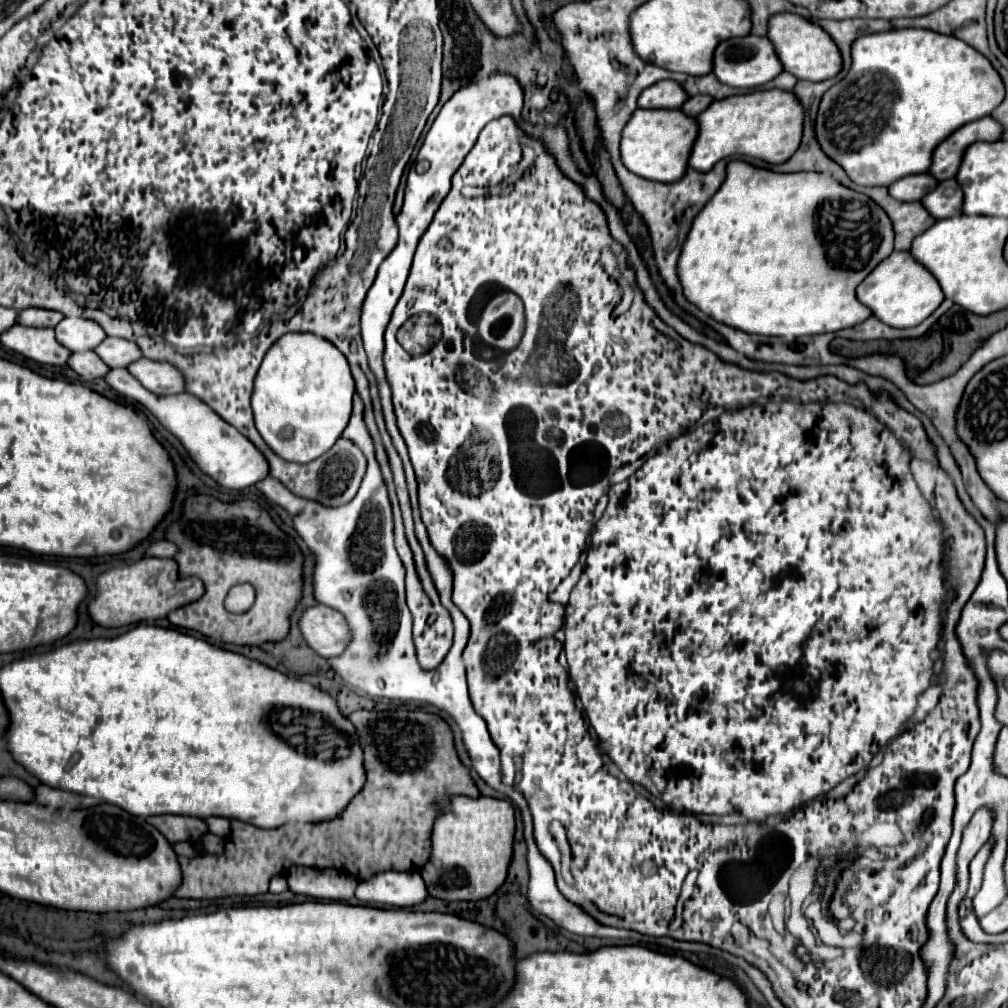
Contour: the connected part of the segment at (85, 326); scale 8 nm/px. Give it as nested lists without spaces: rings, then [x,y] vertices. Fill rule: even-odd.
[[[64,318],[56,326],[56,338],[68,350],[84,352],[84,350],[94,350],[106,338],[106,332],[94,320]]]

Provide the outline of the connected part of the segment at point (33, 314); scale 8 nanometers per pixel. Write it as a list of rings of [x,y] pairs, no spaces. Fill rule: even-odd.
[[[26,308],[20,312],[18,324],[34,326],[34,328],[54,328],[64,318],[62,312],[42,310],[42,308]]]

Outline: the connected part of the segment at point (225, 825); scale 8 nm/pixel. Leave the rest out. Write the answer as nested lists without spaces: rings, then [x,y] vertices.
[[[208,818],[206,822],[208,822],[212,834],[216,834],[216,836],[230,834],[230,822],[228,820],[224,820],[224,818]]]

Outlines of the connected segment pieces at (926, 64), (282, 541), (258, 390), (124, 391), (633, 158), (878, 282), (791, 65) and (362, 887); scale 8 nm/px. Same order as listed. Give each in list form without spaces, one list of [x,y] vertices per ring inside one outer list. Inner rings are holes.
[[[906,28],[906,30],[888,30],[888,32],[880,32],[880,34],[864,34],[860,36],[854,46],[852,46],[852,68],[846,74],[844,80],[840,80],[838,84],[834,84],[822,98],[820,108],[818,108],[818,118],[816,118],[816,138],[822,146],[822,150],[834,160],[838,162],[846,174],[862,186],[888,186],[908,174],[922,174],[928,172],[930,164],[932,164],[932,152],[936,150],[936,146],[946,140],[954,130],[958,130],[960,126],[974,122],[978,118],[988,116],[994,108],[998,108],[1004,100],[1004,82],[1000,78],[1000,74],[994,70],[994,66],[990,64],[990,60],[986,56],[982,56],[980,52],[976,52],[976,48],[972,48],[970,44],[956,40],[954,36],[944,36],[932,30],[922,30],[922,28]]]
[[[194,496],[186,502],[182,518],[170,524],[166,536],[180,548],[174,558],[180,574],[194,574],[206,586],[206,594],[198,602],[168,614],[174,626],[240,646],[280,642],[288,636],[290,616],[302,598],[304,556],[294,538],[284,534],[258,502],[248,498],[220,502],[212,496]],[[244,582],[256,588],[256,604],[244,614],[226,612],[224,598],[228,590]]]
[[[288,332],[266,352],[254,380],[252,410],[266,444],[284,460],[306,464],[328,452],[352,412],[354,378],[346,356],[312,332]]]
[[[126,368],[110,370],[106,382],[122,396],[144,404],[160,420],[160,424],[168,428],[186,446],[186,450],[202,468],[202,472],[212,476],[220,486],[228,490],[242,490],[268,476],[268,462],[264,460],[264,454],[244,434],[236,432],[232,424],[224,422],[206,402],[198,400],[196,396],[186,392],[176,396],[156,396],[148,392]]]
[[[638,108],[622,132],[622,142],[620,142],[622,162],[630,172],[642,178],[656,180],[656,182],[678,182],[688,168],[688,152],[692,152],[692,140],[696,140],[696,118],[684,116],[684,112],[680,110],[642,110]]]
[[[892,252],[858,286],[858,300],[866,304],[878,320],[892,328],[910,328],[924,322],[944,300],[938,280],[910,252]]]
[[[782,12],[770,18],[770,28],[768,28],[768,38],[774,42],[776,52],[784,64],[784,70],[794,74],[798,80],[810,80],[810,82],[822,82],[828,78],[834,78],[842,70],[842,56],[840,50],[836,48],[834,40],[828,38],[828,34],[814,22]]]
[[[380,872],[368,882],[358,882],[356,898],[364,904],[386,904],[410,908],[428,896],[420,872]]]

